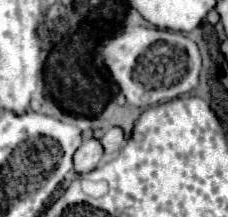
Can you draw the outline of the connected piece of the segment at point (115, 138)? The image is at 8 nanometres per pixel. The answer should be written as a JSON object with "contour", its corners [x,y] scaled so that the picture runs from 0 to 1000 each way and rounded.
{"contour":[[[487,590],[487,599],[469,599],[469,618],[443,636],[443,664],[452,664],[452,682],[461,682],[469,710],[522,691],[522,682],[539,673],[539,654],[548,654],[548,618],[539,618],[531,590]]]}

